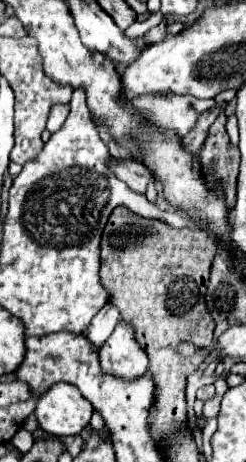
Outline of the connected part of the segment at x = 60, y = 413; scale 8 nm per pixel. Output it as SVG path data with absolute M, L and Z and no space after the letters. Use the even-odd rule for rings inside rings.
M69 383L53 385L45 397L37 399L35 415L39 427L45 433L67 437L79 435L93 415L93 405L81 395L81 391Z

